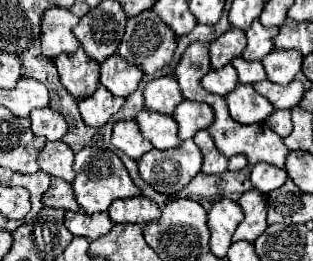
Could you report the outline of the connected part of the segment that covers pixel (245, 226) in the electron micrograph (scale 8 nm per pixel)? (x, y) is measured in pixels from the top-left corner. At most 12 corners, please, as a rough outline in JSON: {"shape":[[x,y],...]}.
{"shape":[[250,189],[238,203],[244,219],[232,241],[254,239],[268,227],[266,197]]}

